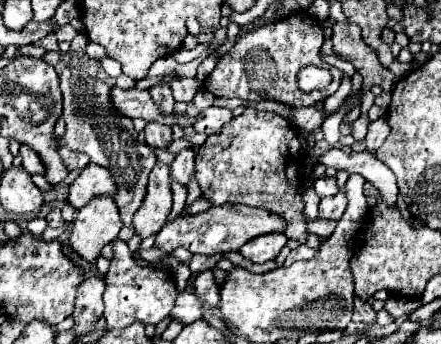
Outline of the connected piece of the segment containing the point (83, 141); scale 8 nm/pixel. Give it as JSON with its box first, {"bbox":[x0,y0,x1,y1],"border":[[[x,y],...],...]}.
{"bbox":[59,65,155,225],"border":[[[65,65],[59,73],[63,91],[63,119],[67,131],[63,143],[73,151],[83,151],[89,159],[101,167],[107,167],[115,181],[117,193],[113,201],[121,213],[123,225],[131,225],[135,211],[141,207],[147,193],[147,179],[155,167],[155,151],[147,143],[139,141],[139,133],[133,129],[133,119],[121,115],[111,103],[111,87],[101,79],[91,77],[83,65]]]}

